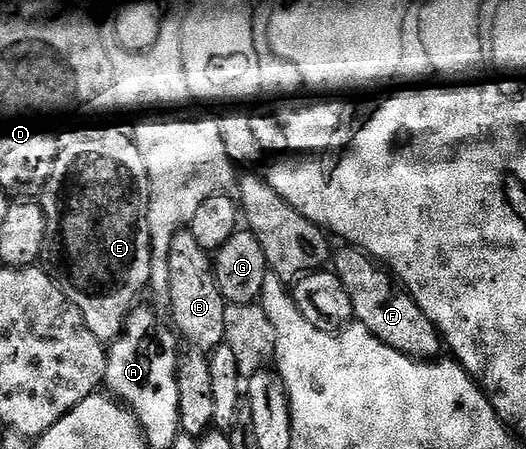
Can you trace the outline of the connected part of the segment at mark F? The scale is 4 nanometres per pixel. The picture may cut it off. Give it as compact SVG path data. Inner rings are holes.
M340 248L344 250L335 251L334 254L334 266L336 262L336 278L335 281L339 285L343 286L346 296L350 296L350 304L354 304L354 319L359 325L366 327L372 335L378 339L382 344L386 344L399 354L405 354L408 358L414 358L417 360L436 360L441 357L440 350L442 351L442 335L432 321L426 316L426 312L422 312L422 308L418 308L418 304L415 300L408 295L408 291L404 289L403 286L399 285L395 278L392 277L391 273L383 265L377 264L373 259L365 256L361 251L355 248Z

